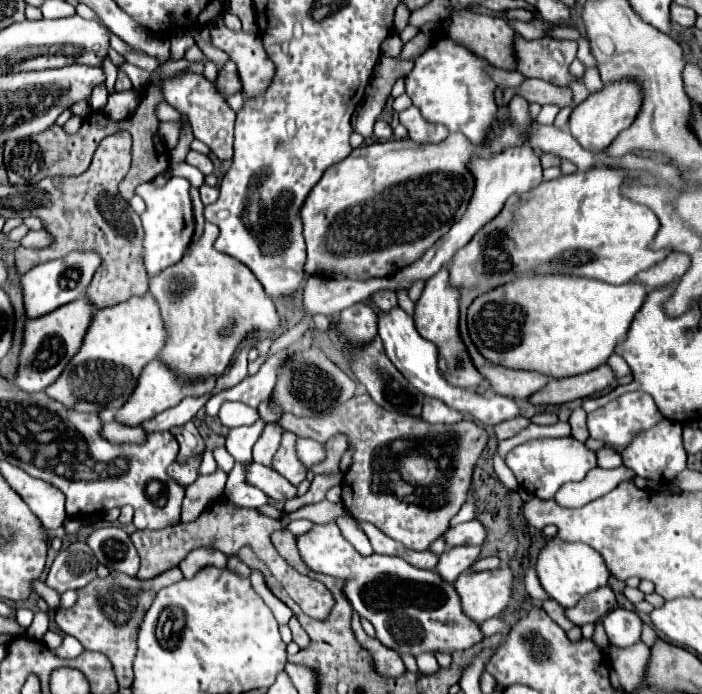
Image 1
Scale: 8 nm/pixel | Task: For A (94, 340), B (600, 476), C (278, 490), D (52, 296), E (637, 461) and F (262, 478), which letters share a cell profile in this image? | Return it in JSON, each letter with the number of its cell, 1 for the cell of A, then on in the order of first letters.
{"A":1,"B":2,"C":3,"D":4,"E":5,"F":3}

